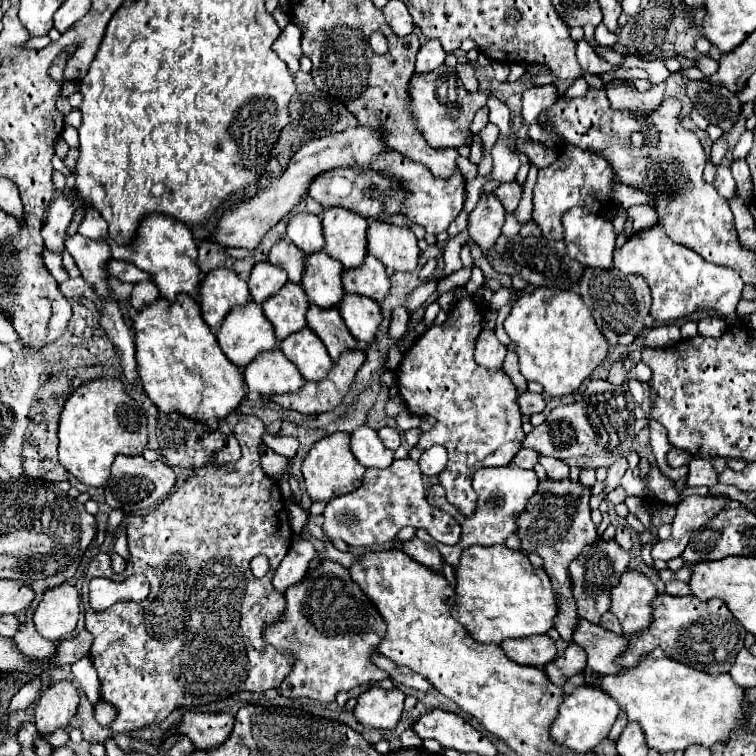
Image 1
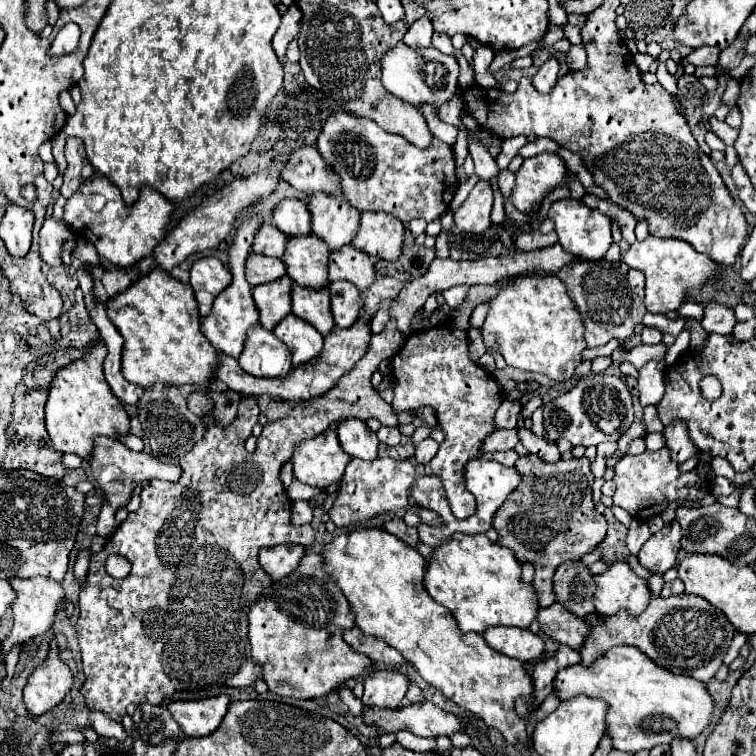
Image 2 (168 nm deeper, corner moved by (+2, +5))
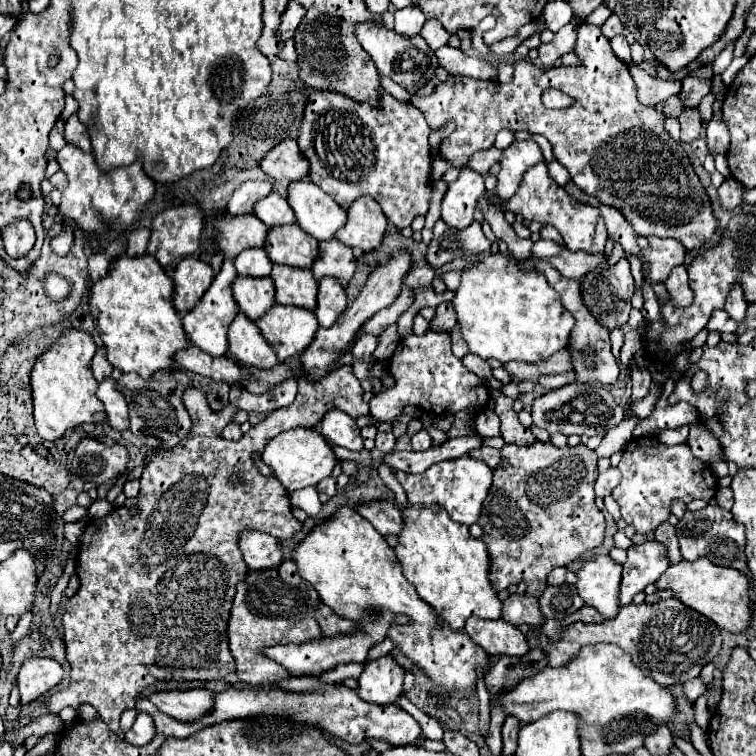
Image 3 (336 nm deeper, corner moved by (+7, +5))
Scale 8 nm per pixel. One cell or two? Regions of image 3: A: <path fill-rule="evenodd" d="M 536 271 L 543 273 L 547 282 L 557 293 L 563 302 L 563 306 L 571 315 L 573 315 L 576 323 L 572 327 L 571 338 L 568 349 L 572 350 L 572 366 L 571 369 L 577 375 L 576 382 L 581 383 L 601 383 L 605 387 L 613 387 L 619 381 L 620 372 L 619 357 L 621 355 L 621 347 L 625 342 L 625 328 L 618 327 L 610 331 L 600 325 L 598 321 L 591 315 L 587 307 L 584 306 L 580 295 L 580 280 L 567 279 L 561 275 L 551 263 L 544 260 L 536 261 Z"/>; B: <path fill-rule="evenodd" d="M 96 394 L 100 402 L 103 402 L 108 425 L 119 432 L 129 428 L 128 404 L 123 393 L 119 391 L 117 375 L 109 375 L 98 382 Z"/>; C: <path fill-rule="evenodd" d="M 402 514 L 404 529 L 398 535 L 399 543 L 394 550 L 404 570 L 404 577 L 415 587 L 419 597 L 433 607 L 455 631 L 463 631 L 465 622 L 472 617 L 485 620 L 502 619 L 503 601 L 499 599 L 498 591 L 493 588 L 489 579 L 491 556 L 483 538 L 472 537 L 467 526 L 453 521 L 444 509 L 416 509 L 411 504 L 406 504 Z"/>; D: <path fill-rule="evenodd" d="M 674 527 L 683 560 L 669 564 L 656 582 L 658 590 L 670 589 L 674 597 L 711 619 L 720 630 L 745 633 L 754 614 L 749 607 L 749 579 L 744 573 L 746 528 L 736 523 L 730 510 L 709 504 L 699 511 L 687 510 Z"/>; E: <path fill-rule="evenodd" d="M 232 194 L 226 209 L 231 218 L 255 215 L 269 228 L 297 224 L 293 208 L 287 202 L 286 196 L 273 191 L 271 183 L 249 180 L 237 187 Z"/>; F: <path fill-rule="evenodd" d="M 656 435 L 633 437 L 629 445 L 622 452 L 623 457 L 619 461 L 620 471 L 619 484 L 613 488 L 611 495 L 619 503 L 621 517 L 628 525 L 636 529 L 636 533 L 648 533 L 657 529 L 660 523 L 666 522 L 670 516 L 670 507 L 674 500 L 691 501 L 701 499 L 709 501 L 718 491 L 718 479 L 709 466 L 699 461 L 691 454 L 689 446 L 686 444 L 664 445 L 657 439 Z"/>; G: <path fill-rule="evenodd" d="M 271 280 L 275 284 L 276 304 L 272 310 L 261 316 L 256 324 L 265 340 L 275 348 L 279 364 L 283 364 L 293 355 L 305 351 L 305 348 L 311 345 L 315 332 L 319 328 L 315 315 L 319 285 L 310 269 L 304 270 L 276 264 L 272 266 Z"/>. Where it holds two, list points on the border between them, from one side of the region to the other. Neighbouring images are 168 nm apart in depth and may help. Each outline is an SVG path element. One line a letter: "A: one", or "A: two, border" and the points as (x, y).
A: two, border (610, 332), (608, 334), (610, 350), (618, 361)
B: one
C: one
D: two, border (683, 560), (706, 557), (714, 564), (736, 568), (743, 572)
E: two, border (272, 190), (254, 206), (254, 214)
F: one
G: two, border (276, 304), (300, 306), (314, 312)

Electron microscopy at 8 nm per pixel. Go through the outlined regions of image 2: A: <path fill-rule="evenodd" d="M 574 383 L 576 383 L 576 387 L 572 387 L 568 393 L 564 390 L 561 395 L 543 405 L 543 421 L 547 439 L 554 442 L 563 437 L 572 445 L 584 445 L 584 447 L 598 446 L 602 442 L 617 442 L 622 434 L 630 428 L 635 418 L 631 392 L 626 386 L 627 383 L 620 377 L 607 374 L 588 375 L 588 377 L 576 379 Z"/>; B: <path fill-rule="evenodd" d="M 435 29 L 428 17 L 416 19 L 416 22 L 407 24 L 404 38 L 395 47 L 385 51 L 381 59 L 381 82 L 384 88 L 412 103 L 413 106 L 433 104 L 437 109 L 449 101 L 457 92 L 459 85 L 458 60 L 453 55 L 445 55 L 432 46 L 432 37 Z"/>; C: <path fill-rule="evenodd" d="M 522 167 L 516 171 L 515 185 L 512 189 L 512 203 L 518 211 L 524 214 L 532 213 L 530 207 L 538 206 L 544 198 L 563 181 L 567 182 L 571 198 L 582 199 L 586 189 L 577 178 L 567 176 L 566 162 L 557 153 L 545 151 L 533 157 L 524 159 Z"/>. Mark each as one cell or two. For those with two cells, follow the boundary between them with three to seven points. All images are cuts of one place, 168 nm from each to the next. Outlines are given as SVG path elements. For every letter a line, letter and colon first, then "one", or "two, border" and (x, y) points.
A: one
B: two, border (401, 41), (413, 48), (431, 46)
C: one

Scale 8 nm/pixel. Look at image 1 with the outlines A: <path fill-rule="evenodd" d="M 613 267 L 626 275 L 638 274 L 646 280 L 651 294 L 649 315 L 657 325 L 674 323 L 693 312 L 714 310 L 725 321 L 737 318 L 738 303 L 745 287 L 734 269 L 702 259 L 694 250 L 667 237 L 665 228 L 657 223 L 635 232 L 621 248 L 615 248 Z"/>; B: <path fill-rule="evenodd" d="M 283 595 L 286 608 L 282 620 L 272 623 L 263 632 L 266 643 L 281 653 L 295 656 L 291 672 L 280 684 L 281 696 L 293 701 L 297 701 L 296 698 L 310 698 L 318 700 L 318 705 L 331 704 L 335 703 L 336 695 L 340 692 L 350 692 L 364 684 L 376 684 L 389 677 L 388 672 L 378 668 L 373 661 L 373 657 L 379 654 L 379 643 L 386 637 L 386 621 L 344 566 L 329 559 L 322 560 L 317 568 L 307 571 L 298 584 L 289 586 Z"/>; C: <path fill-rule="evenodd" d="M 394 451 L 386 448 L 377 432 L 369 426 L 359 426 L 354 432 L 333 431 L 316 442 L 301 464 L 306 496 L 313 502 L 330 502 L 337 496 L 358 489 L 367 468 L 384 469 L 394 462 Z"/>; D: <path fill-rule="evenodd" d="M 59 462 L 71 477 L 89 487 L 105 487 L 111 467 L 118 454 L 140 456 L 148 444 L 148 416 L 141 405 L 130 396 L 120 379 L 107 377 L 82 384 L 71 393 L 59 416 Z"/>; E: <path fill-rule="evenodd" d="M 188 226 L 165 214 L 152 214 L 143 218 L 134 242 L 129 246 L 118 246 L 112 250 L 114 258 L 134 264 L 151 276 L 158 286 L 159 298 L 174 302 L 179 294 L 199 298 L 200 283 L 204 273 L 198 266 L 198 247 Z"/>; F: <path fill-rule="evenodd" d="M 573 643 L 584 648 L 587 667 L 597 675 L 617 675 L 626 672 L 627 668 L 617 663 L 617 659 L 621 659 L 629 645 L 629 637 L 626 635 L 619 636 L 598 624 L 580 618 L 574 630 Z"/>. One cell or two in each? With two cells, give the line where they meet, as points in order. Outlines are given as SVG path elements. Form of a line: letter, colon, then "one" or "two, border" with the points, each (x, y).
A: one
B: one
C: two, border (351, 433), (349, 440), (350, 450), (353, 456), (366, 468)
D: one
E: one
F: one

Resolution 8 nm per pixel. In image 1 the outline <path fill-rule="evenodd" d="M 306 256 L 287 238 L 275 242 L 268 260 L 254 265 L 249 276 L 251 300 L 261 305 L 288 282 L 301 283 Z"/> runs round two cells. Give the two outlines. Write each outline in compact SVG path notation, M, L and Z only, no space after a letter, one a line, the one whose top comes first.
M285 238L275 242L267 262L274 267L283 268L288 276L289 282L299 284L304 276L307 254L303 254L291 240Z
M267 261L258 263L254 265L247 281L251 300L261 305L288 282L287 273L283 268L274 267L274 264Z

